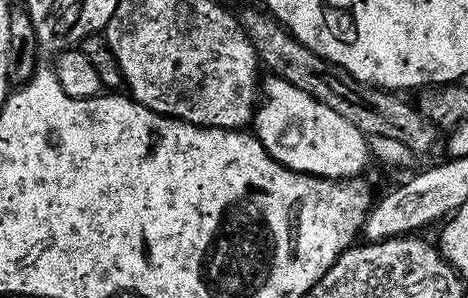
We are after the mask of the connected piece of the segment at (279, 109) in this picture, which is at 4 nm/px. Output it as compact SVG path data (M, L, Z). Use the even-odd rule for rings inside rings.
M268 76L262 82L262 101L259 103L254 119L254 130L260 143L268 149L268 154L274 161L281 162L299 174L309 174L312 178L327 178L329 180L356 180L370 163L368 139L350 120L342 120L338 112L326 108L326 104L318 104L306 92L298 92L294 84L286 84L286 80Z

